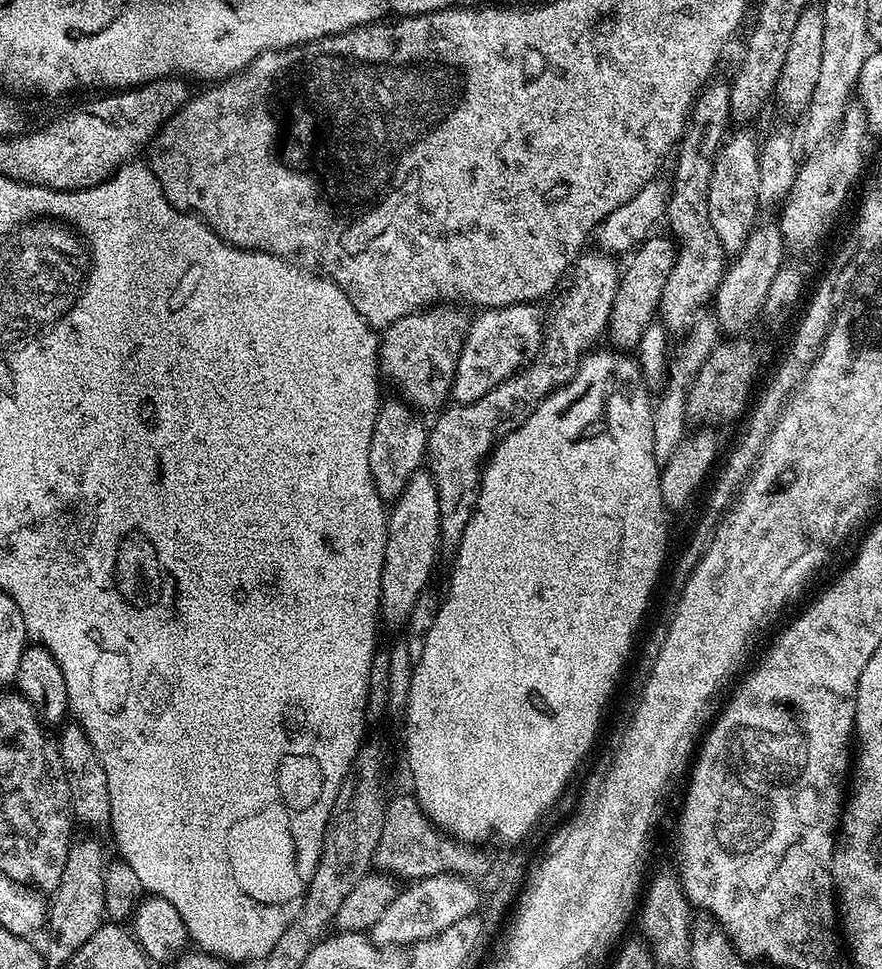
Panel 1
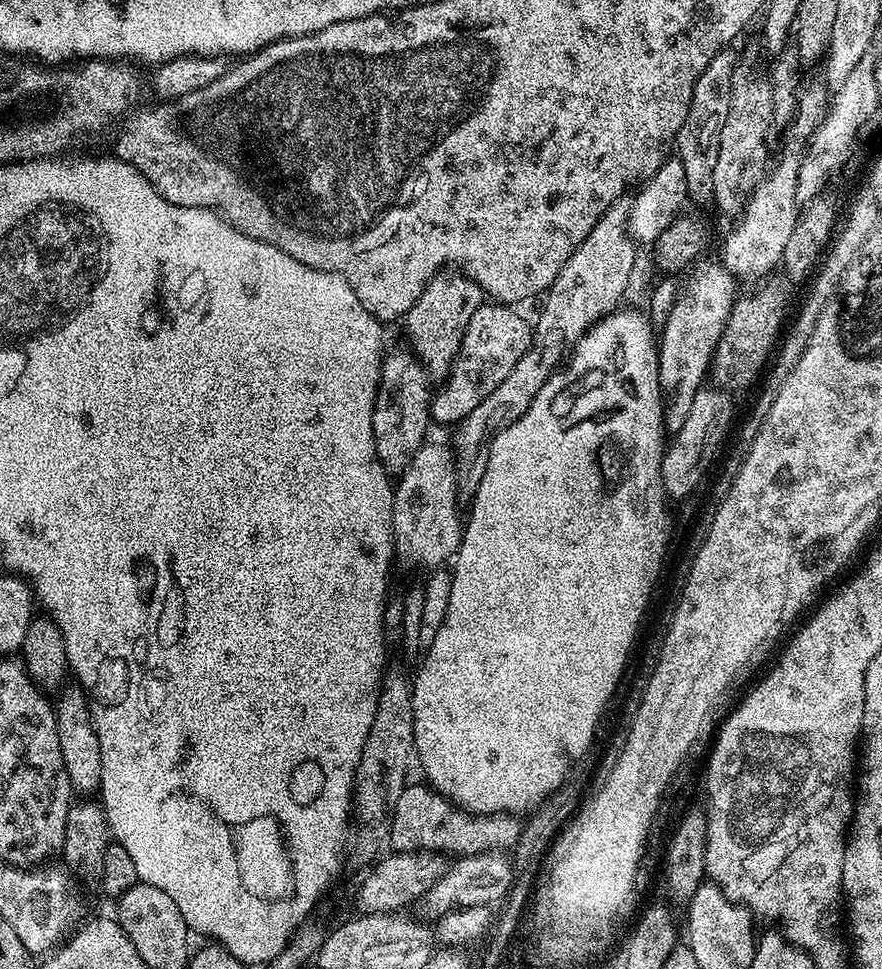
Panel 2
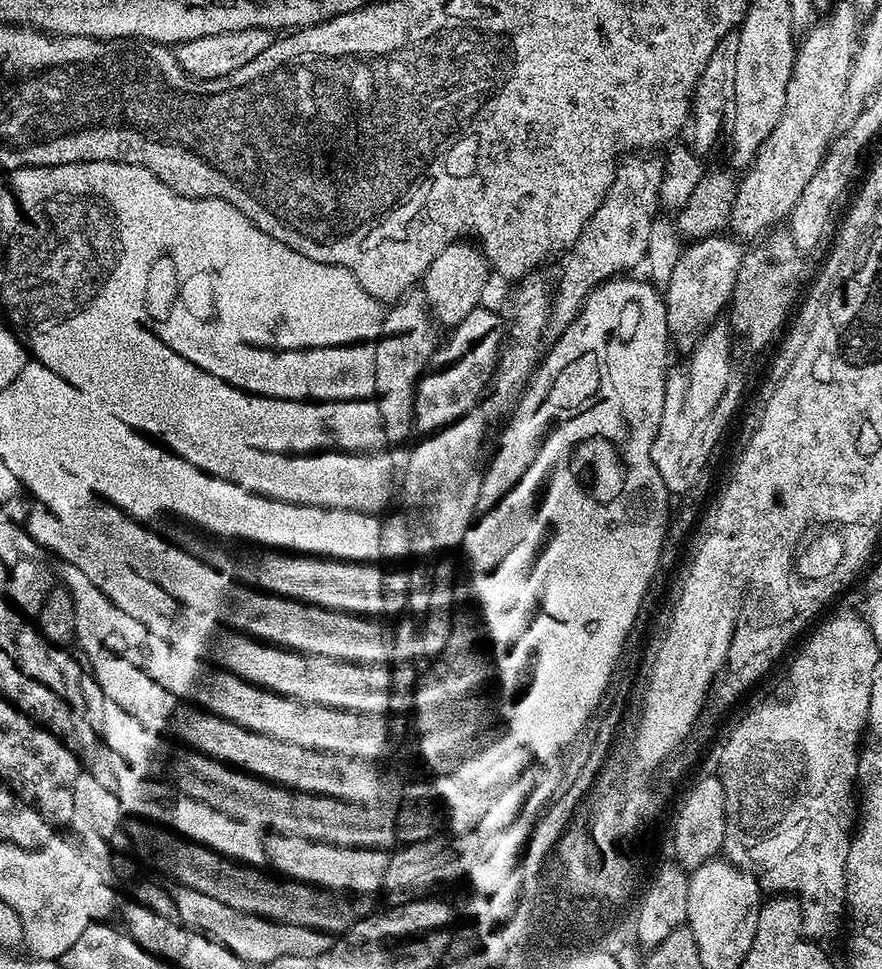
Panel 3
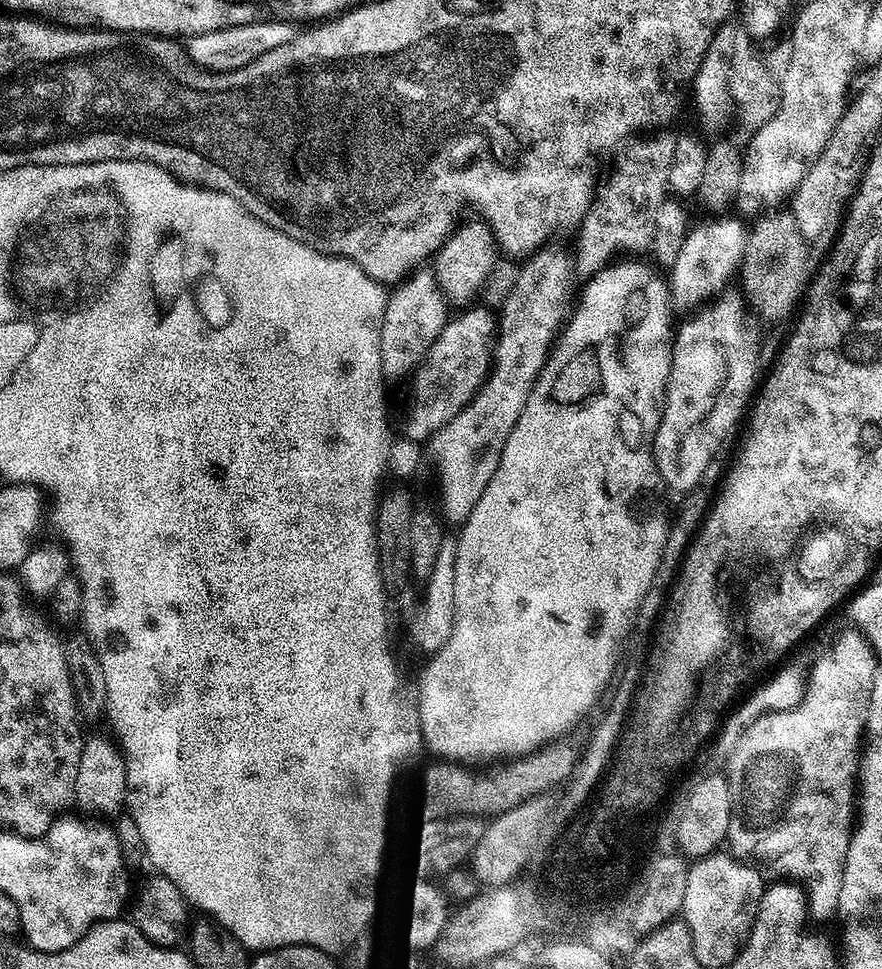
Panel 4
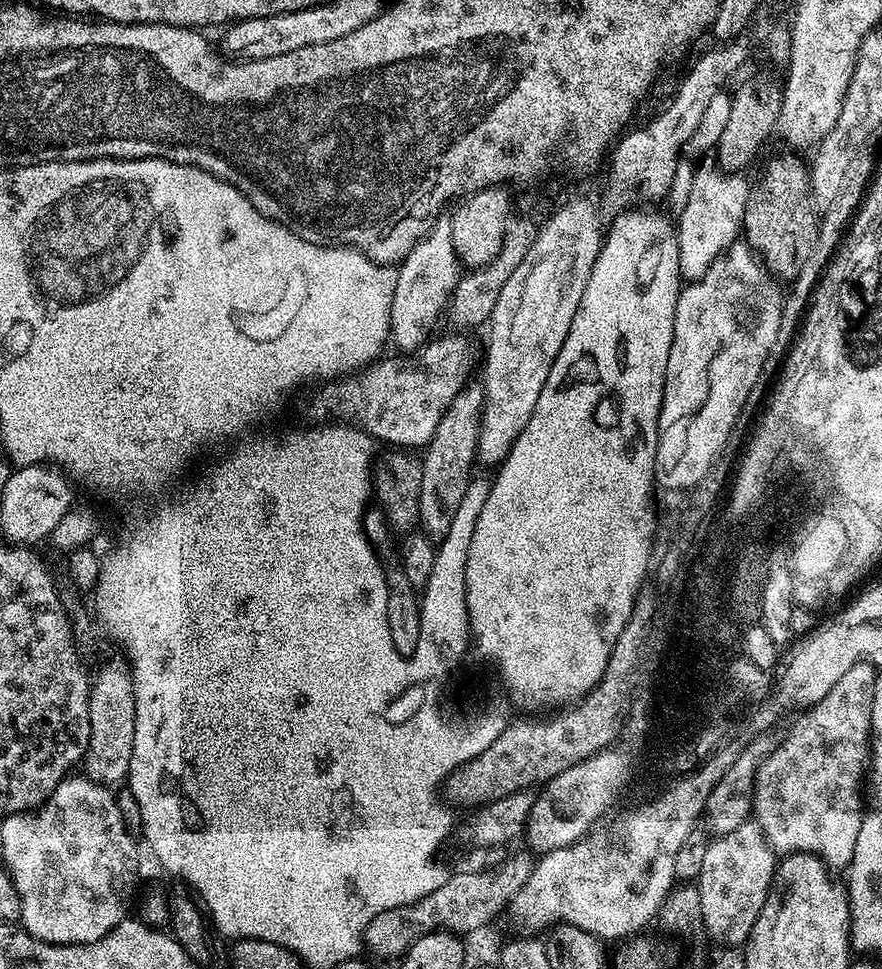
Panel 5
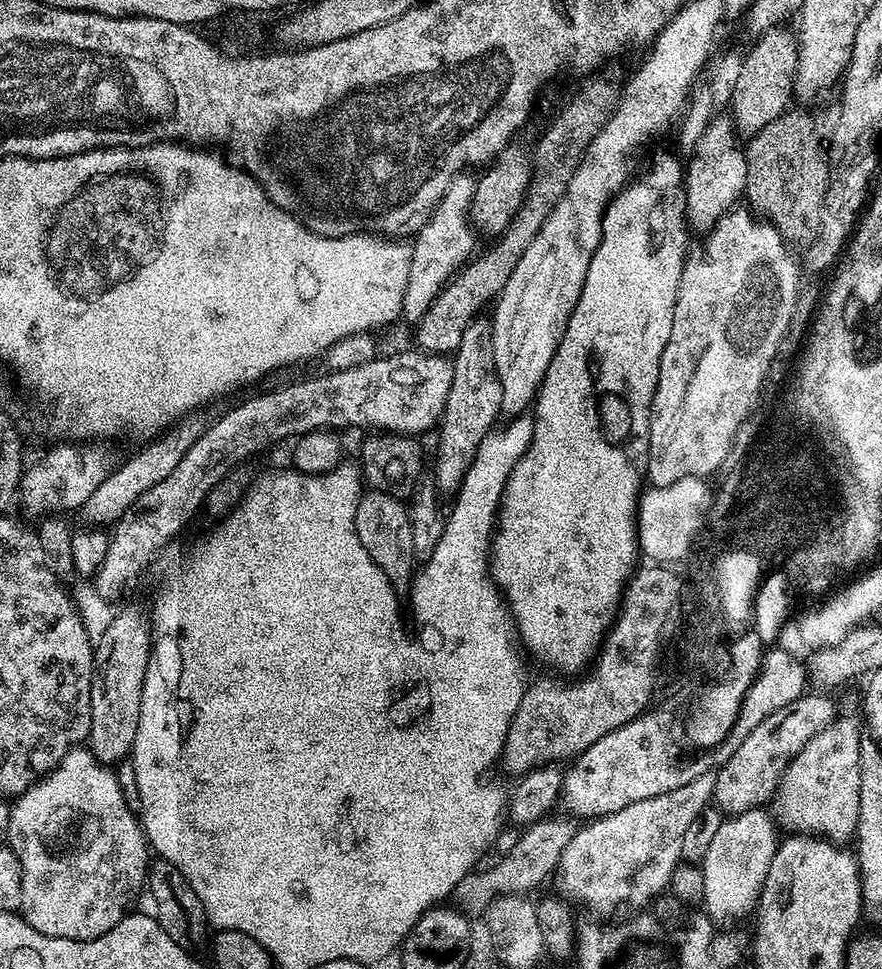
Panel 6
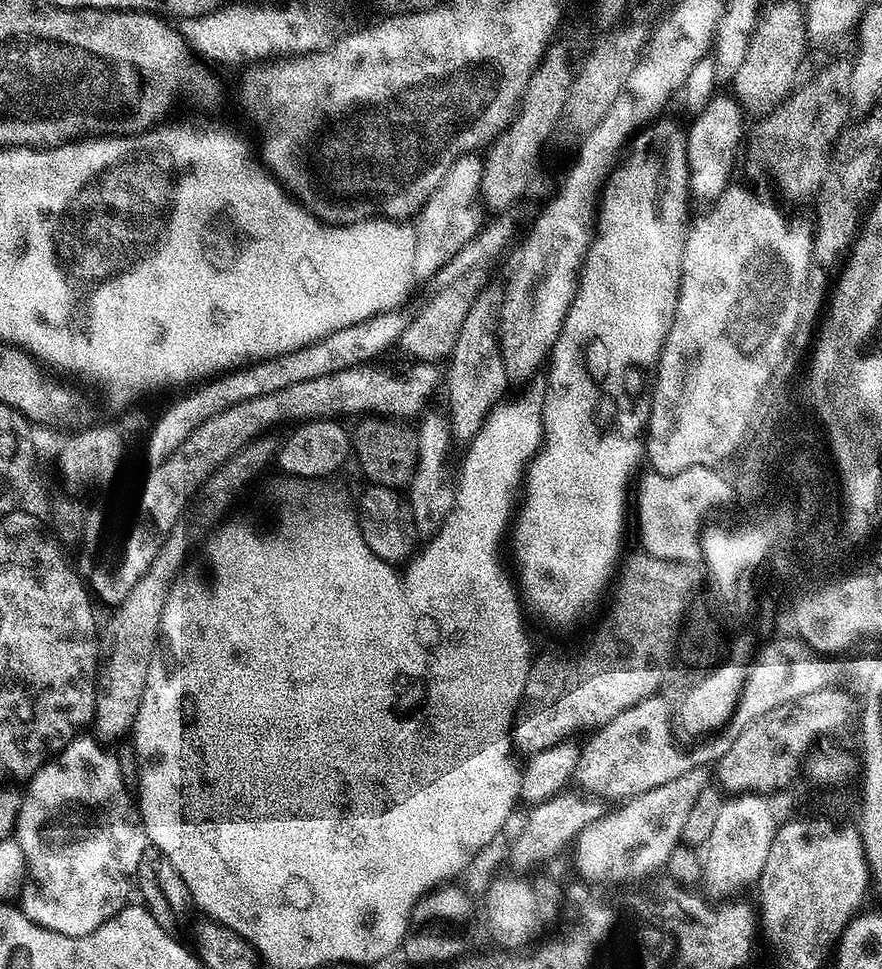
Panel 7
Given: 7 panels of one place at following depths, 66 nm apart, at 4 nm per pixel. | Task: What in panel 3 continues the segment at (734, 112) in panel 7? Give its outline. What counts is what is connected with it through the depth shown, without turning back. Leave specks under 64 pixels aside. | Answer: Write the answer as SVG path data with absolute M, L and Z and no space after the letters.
M724 234L708 236L705 240L689 243L681 251L677 266L670 275L669 286L662 292L668 331L673 337L695 337L719 317L716 315L723 308L725 311L729 307L740 269L742 248L735 239L727 240L726 237Z

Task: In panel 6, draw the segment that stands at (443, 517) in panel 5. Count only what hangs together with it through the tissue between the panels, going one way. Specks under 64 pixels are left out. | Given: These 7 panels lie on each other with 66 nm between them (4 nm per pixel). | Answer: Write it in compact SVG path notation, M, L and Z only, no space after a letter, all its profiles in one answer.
M475 318L470 321L451 357L450 394L446 394L446 406L443 414L440 415L438 425L440 437L436 440L436 465L432 468L432 476L436 479L434 488L437 493L454 494L460 489L466 470L476 457L482 438L486 438L486 434L492 431L497 423L496 416L501 415L502 388L492 353L492 322L488 318L482 319Z

